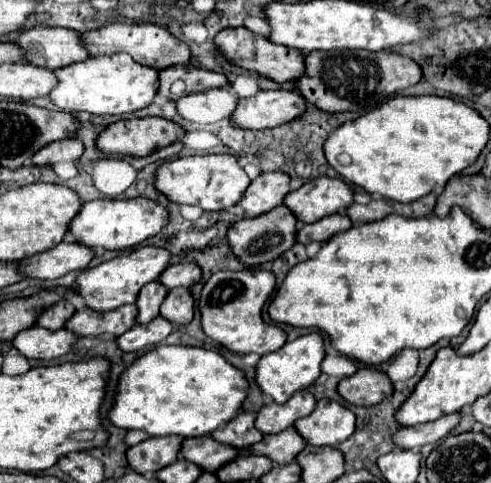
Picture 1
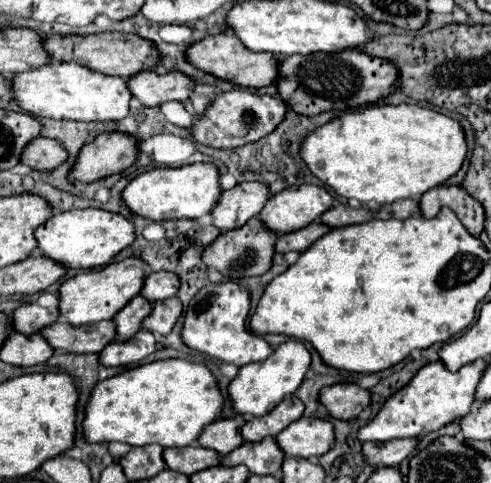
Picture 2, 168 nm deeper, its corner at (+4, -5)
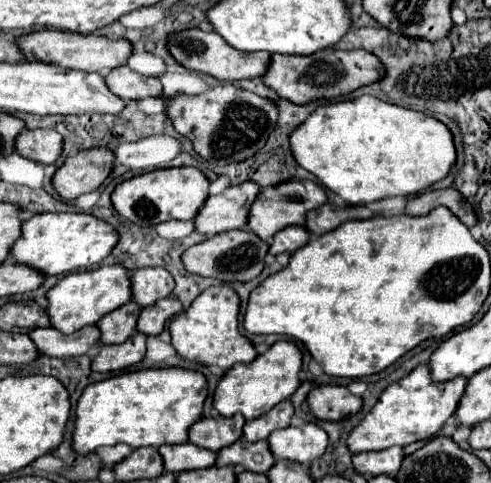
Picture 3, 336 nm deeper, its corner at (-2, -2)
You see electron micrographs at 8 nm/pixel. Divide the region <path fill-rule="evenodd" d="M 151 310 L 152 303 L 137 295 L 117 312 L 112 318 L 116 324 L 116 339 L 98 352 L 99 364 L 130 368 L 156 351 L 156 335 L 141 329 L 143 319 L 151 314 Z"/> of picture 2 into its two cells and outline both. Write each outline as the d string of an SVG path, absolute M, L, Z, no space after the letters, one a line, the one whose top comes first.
M140 295L132 298L125 308L117 312L112 318L116 324L116 341L125 342L132 338L141 329L143 319L151 314L152 303L143 299Z
M138 330L125 342L111 341L98 352L99 364L105 367L126 367L137 365L139 361L156 351L156 335L147 330Z

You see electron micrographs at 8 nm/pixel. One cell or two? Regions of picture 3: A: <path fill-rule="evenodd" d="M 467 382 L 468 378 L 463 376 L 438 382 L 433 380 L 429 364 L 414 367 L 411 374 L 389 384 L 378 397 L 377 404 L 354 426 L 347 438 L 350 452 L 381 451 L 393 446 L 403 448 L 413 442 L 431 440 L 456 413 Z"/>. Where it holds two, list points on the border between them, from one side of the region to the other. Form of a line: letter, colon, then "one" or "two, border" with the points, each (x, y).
A: one

